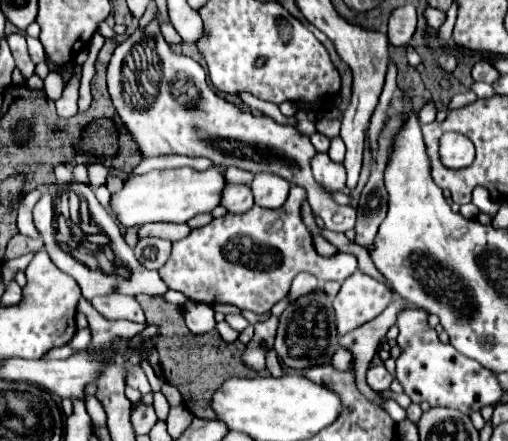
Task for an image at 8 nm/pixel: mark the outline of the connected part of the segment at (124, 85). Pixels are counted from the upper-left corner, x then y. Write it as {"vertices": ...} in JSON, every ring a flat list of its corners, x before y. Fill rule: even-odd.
{"vertices":[[158,18,144,28,136,28,116,46,108,64,108,92,144,158,162,154,206,157,220,168,238,166,254,174,276,174,306,188,312,212,324,220,328,230,346,232,354,228,356,208,336,204,332,200,334,192,320,186,312,176,310,160,316,156,316,148,310,138,292,126,276,124,270,116,240,112,240,108,214,94,206,82,206,70,196,60,170,50,160,34],[190,92,198,92,196,100,190,100]]}

